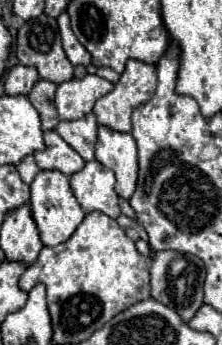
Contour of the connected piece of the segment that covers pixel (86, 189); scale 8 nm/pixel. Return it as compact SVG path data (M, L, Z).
M87 162L79 172L69 176L73 194L85 214L103 212L109 218L119 218L119 196L115 194L115 174L101 162Z

